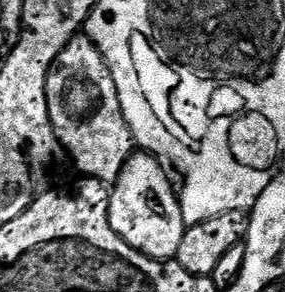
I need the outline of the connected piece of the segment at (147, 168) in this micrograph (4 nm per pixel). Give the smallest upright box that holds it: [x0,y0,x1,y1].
[109,153,185,261]

